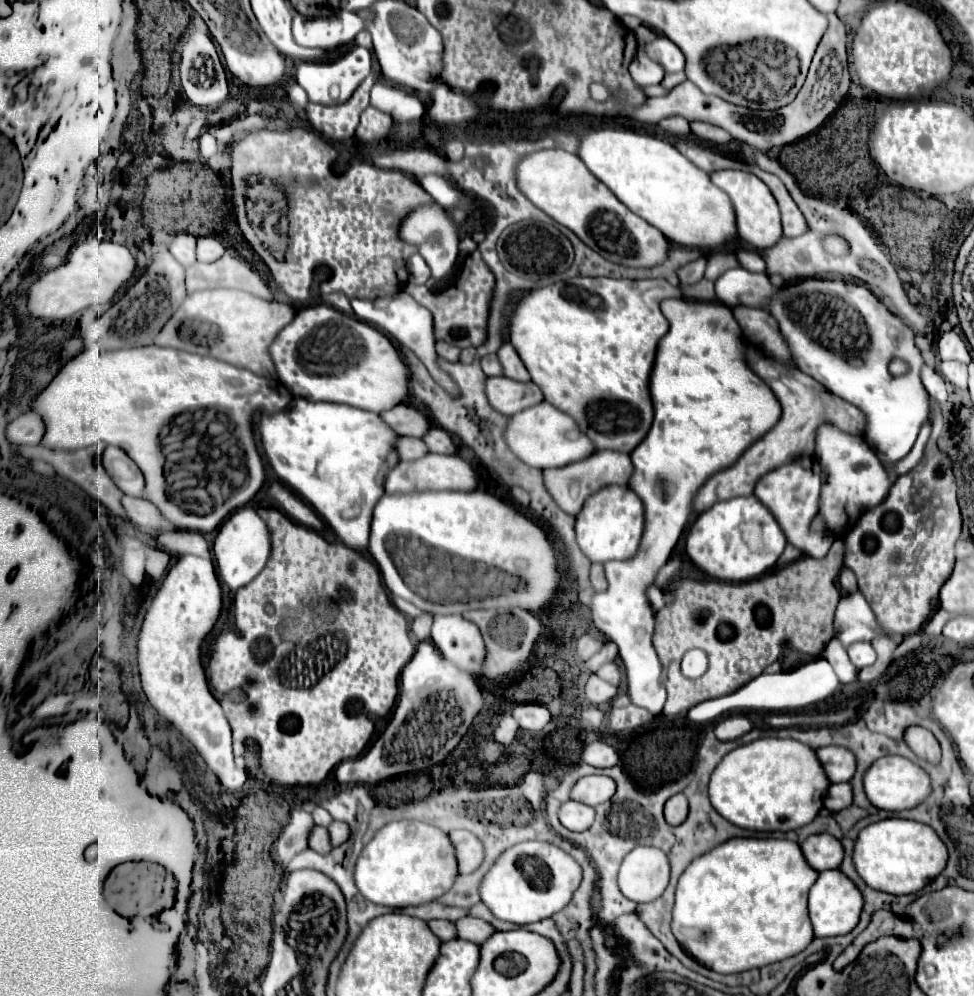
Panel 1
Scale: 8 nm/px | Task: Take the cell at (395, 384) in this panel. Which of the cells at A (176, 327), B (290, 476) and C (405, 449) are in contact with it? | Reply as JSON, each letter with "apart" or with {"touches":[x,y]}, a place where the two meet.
{"A":{"touches":[273,341]},"B":{"touches":[337,403]},"C":"apart"}

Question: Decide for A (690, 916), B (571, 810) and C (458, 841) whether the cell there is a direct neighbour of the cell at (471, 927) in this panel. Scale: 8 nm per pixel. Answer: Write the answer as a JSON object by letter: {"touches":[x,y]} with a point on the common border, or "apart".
{"A":"apart","B":"apart","C":"apart"}

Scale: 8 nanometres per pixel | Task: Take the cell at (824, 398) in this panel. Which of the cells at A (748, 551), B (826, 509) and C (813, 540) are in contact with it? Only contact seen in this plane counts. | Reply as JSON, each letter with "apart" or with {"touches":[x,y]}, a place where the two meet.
{"A":{"touches":[722,500]},"B":{"touches":[836,427]},"C":{"touches":[778,466]}}

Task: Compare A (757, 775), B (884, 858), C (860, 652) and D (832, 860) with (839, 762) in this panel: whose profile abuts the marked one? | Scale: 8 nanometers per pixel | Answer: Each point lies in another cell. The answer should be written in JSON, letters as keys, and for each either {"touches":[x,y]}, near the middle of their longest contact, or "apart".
{"A":{"touches":[821,766]},"B":"apart","C":"apart","D":"apart"}

